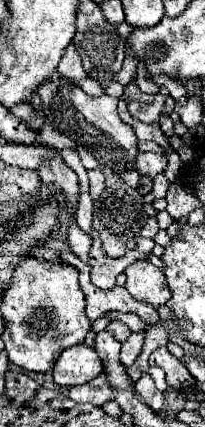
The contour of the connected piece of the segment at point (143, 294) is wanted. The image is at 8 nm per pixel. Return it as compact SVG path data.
M137 260L125 268L127 290L137 298L155 308L165 304L171 296L171 290L165 282L163 272L147 260Z

